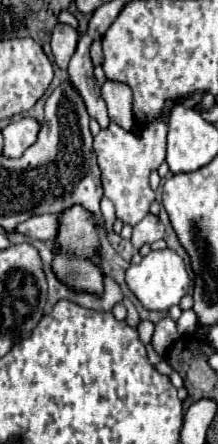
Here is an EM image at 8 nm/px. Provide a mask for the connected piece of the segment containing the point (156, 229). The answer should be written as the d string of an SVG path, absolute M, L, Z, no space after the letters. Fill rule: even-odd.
M151 213L133 227L131 243L135 249L141 249L145 243L155 243L159 239L163 239L163 223Z

